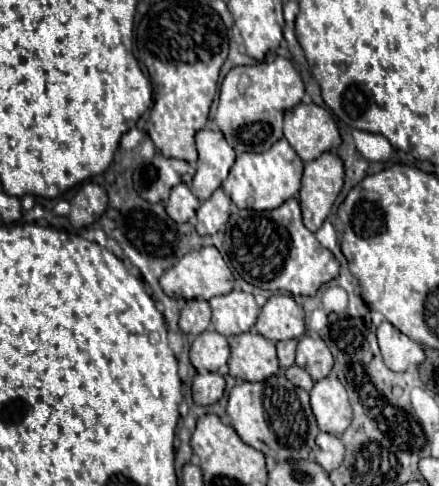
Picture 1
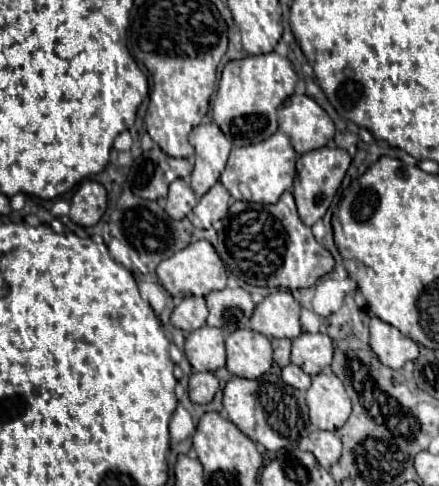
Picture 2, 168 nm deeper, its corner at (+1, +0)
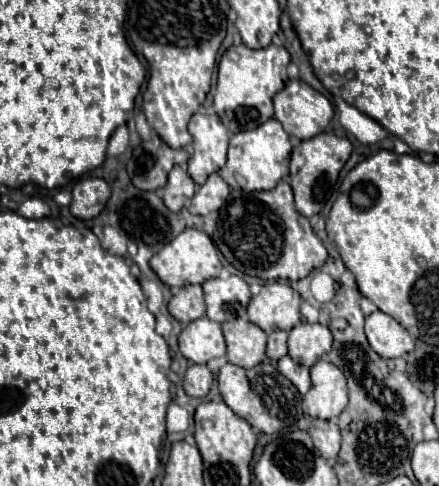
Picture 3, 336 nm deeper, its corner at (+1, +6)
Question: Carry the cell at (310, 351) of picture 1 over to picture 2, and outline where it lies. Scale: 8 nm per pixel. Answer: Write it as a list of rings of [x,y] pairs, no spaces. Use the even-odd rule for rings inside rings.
[[[303,332],[297,338],[293,338],[291,362],[297,364],[303,372],[315,376],[325,366],[331,366],[331,360],[333,360],[333,344],[327,334]]]

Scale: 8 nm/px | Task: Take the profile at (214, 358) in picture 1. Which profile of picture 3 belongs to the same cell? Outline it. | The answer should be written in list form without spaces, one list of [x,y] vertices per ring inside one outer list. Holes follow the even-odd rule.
[[[207,316],[193,320],[179,334],[179,350],[187,360],[195,364],[207,364],[211,358],[225,356],[225,338],[221,324],[209,320]]]

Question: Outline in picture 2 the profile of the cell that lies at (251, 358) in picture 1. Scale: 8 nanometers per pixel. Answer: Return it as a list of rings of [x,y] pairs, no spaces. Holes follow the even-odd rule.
[[[235,330],[225,338],[227,370],[241,378],[259,378],[273,364],[271,342],[255,330]]]

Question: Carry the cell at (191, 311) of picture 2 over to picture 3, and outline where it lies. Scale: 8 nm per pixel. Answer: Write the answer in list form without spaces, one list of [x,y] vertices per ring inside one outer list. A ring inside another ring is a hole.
[[[199,284],[185,286],[169,302],[169,314],[179,320],[183,326],[205,316],[205,300]]]

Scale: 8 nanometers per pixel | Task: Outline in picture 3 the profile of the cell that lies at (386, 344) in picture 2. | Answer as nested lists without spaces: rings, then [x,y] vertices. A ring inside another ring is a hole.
[[[381,310],[365,318],[365,335],[381,358],[401,358],[415,348],[415,338],[395,318]]]

